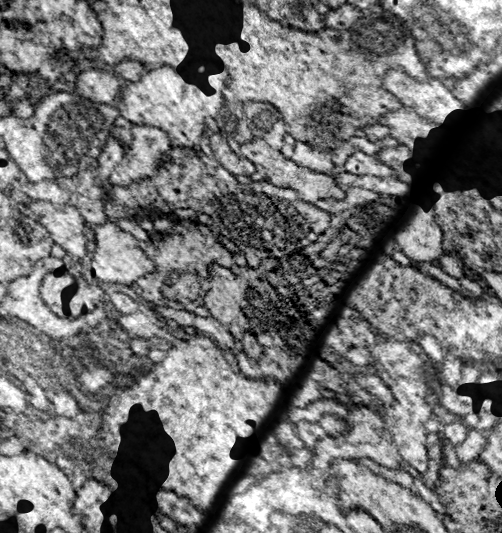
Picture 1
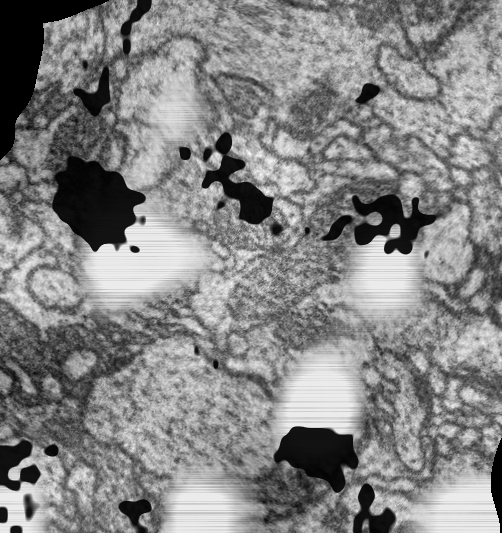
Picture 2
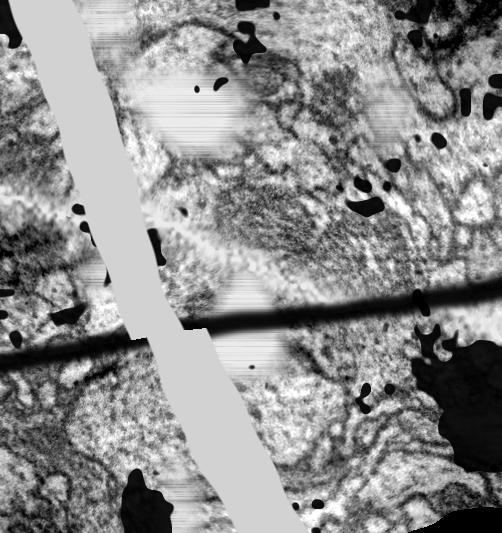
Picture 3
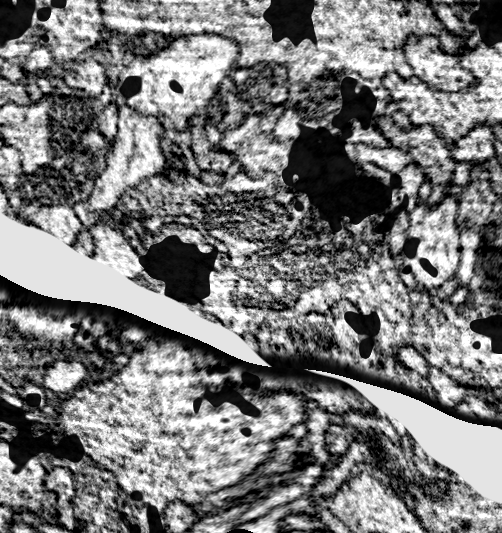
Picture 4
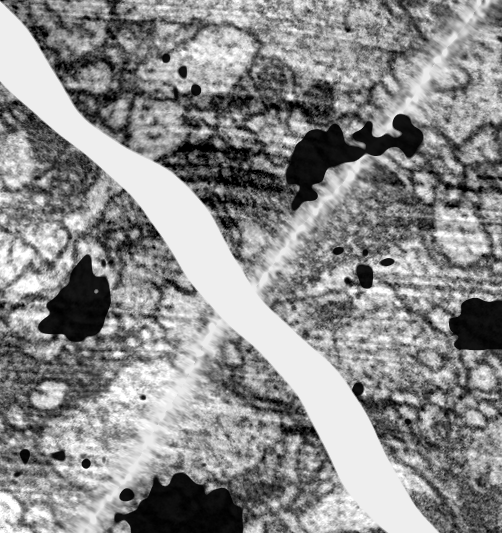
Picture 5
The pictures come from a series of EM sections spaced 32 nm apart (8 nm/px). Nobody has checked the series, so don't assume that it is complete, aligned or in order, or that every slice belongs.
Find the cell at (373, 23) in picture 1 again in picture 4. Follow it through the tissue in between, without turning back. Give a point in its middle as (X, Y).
(352, 32)

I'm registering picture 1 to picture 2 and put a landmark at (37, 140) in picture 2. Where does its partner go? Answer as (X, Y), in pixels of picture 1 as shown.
(28, 130)

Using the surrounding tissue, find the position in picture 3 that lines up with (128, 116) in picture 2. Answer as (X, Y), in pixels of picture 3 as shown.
(124, 110)

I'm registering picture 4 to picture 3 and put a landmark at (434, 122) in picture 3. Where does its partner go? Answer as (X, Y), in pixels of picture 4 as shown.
(444, 95)

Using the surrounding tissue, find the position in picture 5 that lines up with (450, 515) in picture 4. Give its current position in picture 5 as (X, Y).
(465, 472)

